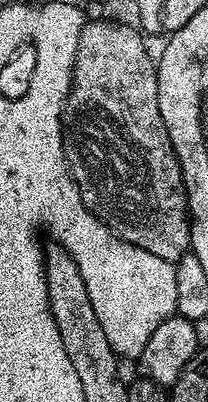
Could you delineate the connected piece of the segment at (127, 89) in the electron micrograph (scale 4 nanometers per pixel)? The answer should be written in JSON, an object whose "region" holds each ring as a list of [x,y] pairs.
{"region":[[[95,19],[92,23],[91,20],[84,22],[81,29],[81,41],[78,42],[75,53],[71,91],[63,106],[63,149],[67,157],[67,165],[71,169],[71,176],[75,179],[75,184],[79,186],[83,203],[92,214],[129,245],[136,246],[137,249],[145,249],[145,253],[153,253],[153,257],[161,257],[165,261],[177,264],[183,255],[191,251],[191,217],[187,210],[187,186],[183,183],[183,170],[177,153],[173,149],[173,141],[169,141],[169,129],[165,129],[165,121],[161,117],[156,60],[147,52],[147,47],[143,44],[144,36],[134,26],[132,27],[127,23],[114,23],[111,19]]]}

